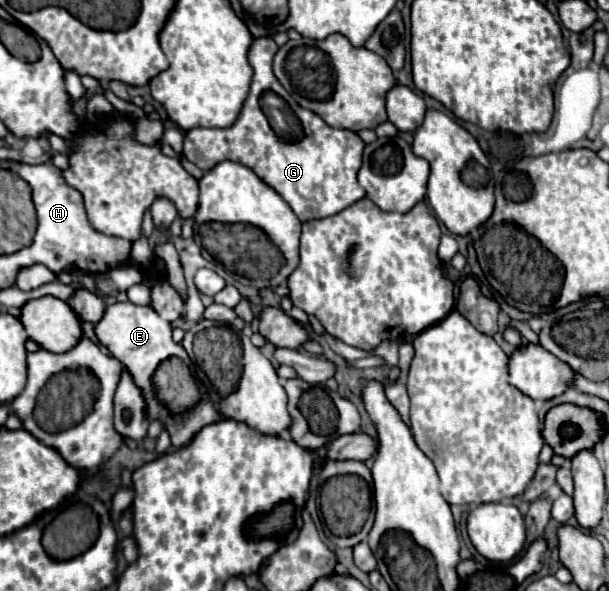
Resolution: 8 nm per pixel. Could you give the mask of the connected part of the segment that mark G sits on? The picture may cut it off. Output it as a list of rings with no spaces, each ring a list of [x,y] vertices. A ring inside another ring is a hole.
[[[272,37],[254,39],[254,45],[250,49],[250,65],[254,69],[254,77],[250,85],[250,95],[242,107],[240,117],[232,127],[226,129],[196,127],[188,131],[183,142],[183,154],[202,171],[210,171],[222,161],[236,161],[252,169],[264,183],[268,183],[274,191],[282,195],[282,199],[292,207],[302,223],[332,217],[366,195],[366,191],[358,183],[358,171],[362,167],[362,153],[366,143],[354,131],[334,129],[326,125],[322,117],[310,113],[308,109],[302,109],[286,93],[286,89],[282,89],[272,73],[272,59],[276,51],[278,45]],[[266,91],[278,93],[302,121],[304,137],[302,141],[298,141],[298,145],[282,145],[278,137],[274,137],[274,131],[270,129],[266,115],[258,103],[260,95]]]

